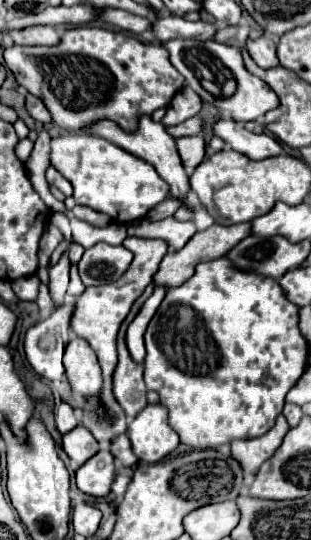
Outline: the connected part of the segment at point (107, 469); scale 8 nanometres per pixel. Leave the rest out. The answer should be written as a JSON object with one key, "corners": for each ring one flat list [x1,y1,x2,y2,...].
{"corners":[[102,448,96,456,92,456,84,466,78,468,76,472,76,486,90,496,108,496,110,486,114,482,116,466,114,466,114,456,110,454,108,448]]}

